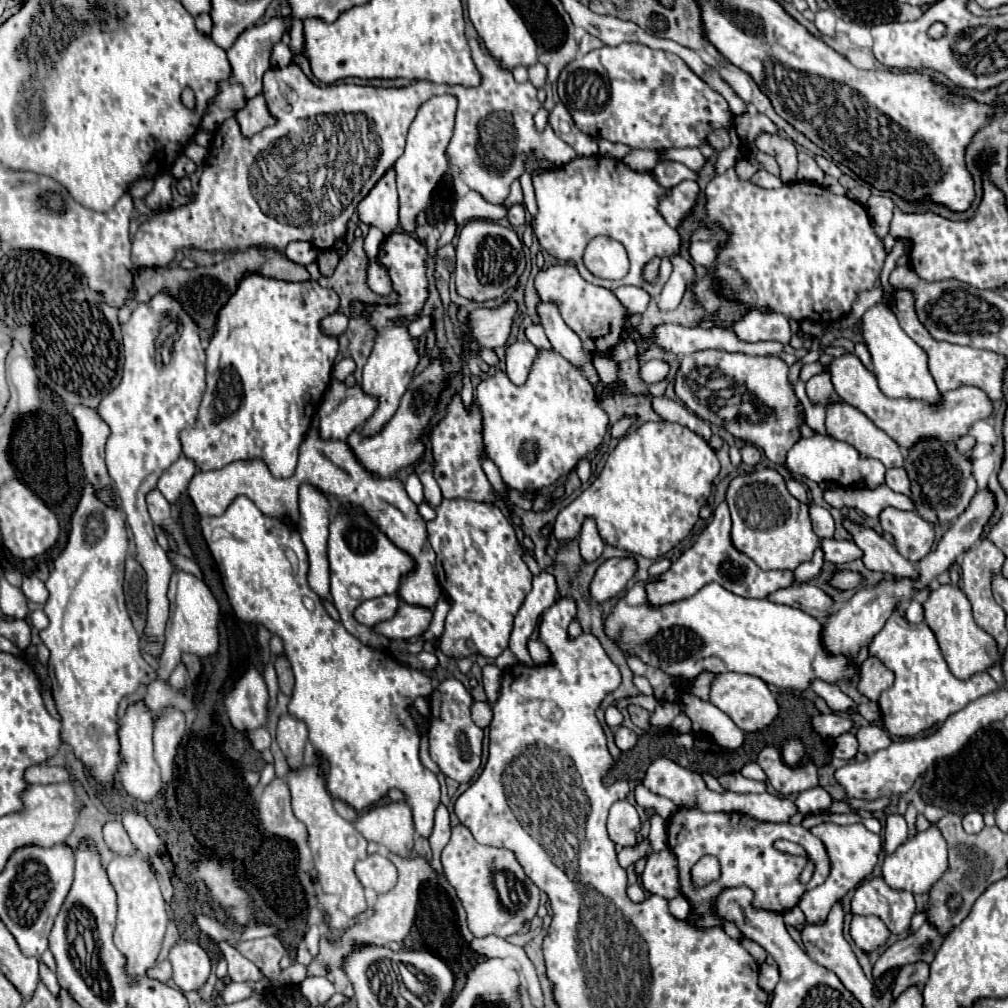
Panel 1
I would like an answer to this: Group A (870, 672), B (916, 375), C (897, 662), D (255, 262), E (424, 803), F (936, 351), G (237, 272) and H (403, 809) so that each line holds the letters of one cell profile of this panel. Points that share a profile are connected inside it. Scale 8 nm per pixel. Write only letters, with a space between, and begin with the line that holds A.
A
B
C
D G
E
F
H

